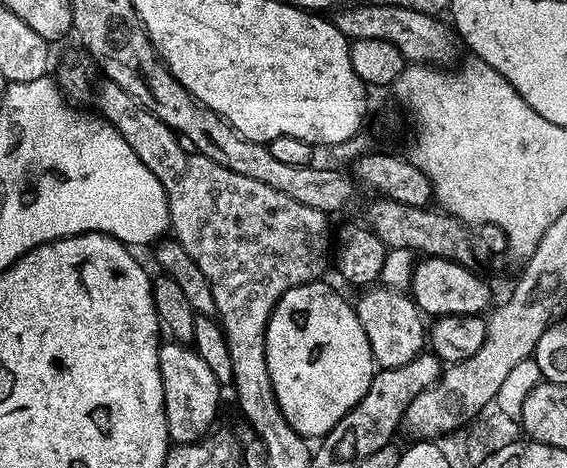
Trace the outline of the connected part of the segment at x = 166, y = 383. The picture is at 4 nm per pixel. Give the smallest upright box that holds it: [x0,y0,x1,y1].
[159,339,223,442]

